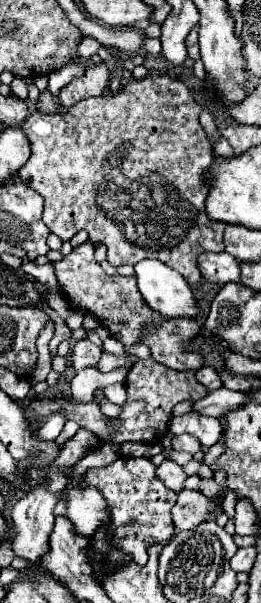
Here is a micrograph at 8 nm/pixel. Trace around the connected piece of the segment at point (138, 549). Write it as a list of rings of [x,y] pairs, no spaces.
[[[118,458],[110,466],[88,470],[84,478],[86,486],[96,486],[104,494],[112,516],[112,524],[108,528],[114,530],[114,540],[120,540],[118,546],[128,552],[126,560],[140,566],[148,562],[148,544],[166,542],[174,534],[170,510],[176,504],[176,494],[158,480],[154,470],[156,466],[150,458]]]

